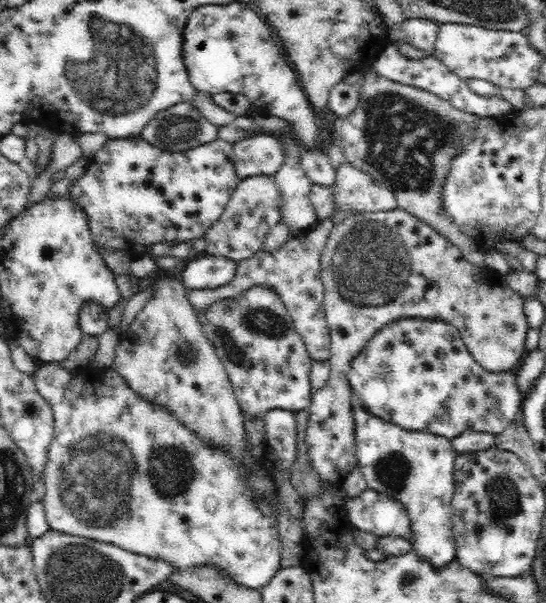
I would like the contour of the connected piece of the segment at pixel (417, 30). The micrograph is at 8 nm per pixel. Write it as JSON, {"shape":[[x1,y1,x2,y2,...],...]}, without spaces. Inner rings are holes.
{"shape":[[423,18,406,19,396,28,388,28,388,38,391,43,402,39,405,43,413,45,424,51,428,56,434,53,434,43,437,39,438,24,435,21]]}

